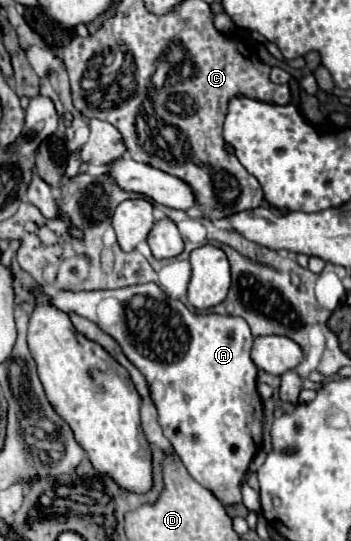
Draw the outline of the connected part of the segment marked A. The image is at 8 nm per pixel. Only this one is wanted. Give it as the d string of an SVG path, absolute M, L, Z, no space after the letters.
M156 283L78 293L62 289L50 295L50 305L64 313L78 313L94 321L102 331L120 343L128 361L146 377L152 401L158 409L158 423L174 445L174 451L186 471L202 487L210 489L218 501L226 505L240 503L240 483L264 437L262 399L256 391L258 367L250 357L254 335L246 321L234 315L194 313L180 299L168 297Z

